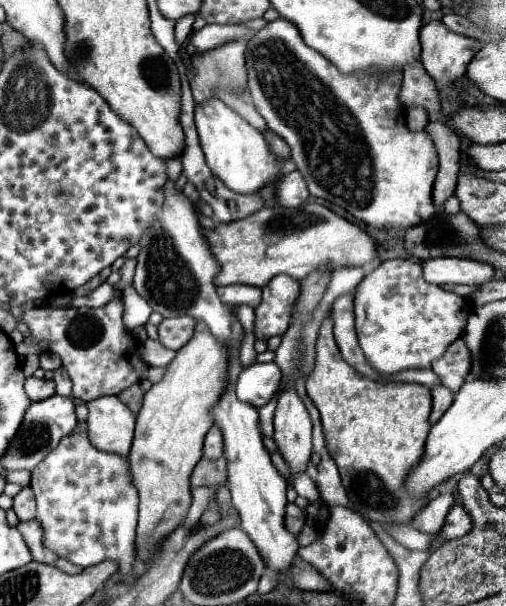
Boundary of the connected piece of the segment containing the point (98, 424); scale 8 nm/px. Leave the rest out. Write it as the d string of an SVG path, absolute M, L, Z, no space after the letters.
M101 396L87 404L89 440L95 448L119 456L127 456L133 442L135 414L117 396Z

